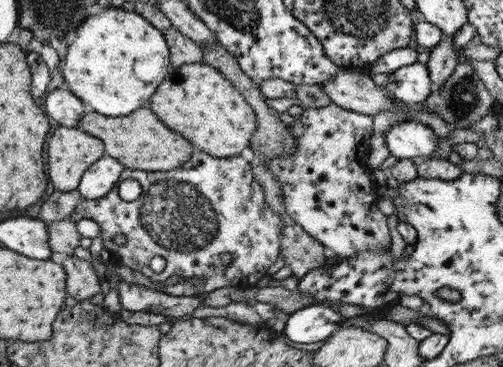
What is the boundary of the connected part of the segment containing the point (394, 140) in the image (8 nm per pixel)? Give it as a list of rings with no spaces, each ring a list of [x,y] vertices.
[[[404,119],[385,130],[384,140],[392,156],[418,161],[433,155],[439,137],[426,125]]]

